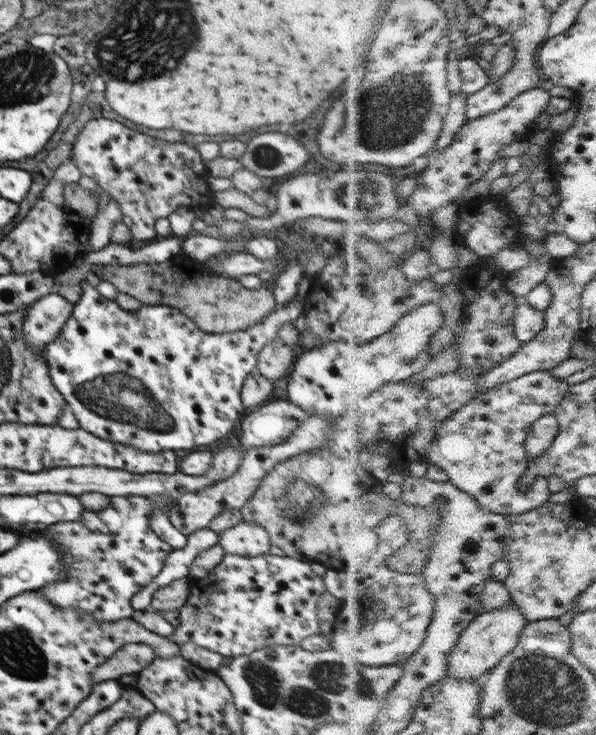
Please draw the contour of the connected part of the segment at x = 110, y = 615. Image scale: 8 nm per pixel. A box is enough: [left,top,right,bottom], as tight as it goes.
[42,494,175,621]

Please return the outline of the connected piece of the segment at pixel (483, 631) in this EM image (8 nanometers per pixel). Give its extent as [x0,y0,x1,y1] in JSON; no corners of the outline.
[448,602,529,679]

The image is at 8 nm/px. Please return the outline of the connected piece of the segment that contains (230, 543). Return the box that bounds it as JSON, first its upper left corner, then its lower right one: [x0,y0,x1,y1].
[218,522,270,557]

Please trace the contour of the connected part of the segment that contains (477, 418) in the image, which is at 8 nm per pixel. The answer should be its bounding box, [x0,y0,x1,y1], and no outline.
[429,370,571,516]

